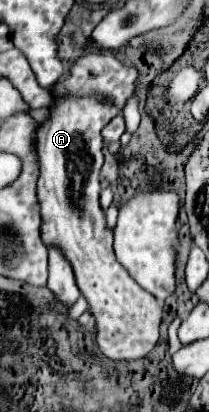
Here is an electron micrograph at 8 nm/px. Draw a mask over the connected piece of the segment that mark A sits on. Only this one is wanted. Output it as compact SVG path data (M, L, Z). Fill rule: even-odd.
M90 50L76 58L68 70L68 76L54 84L52 98L54 104L50 108L48 118L36 130L36 152L40 162L40 178L38 178L38 202L42 212L42 240L44 244L58 244L76 274L76 282L80 292L86 296L90 312L96 316L98 328L98 346L104 356L110 360L138 360L144 358L154 344L158 342L158 326L162 318L162 308L158 300L140 288L136 280L118 264L112 250L112 232L106 228L106 216L100 208L100 168L104 162L102 154L102 136L100 130L122 112L126 100L134 94L136 68L126 66L112 52Z

